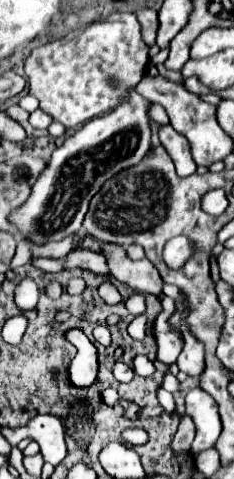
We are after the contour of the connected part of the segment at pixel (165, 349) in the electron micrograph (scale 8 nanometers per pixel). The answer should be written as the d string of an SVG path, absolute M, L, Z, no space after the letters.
M159 295L159 299L163 305L163 311L159 313L155 327L153 327L153 333L157 339L157 359L170 365L175 363L177 355L181 353L183 339L177 337L177 333L173 333L173 327L171 327L171 317L175 315L175 309L177 309L175 301L171 297L165 297L165 295Z

